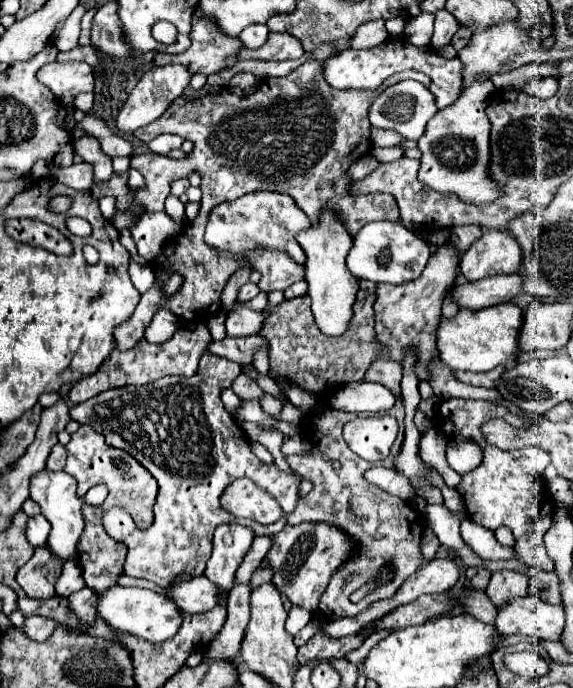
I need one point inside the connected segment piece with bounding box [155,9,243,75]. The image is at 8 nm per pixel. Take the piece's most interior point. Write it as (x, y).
(211, 50)

